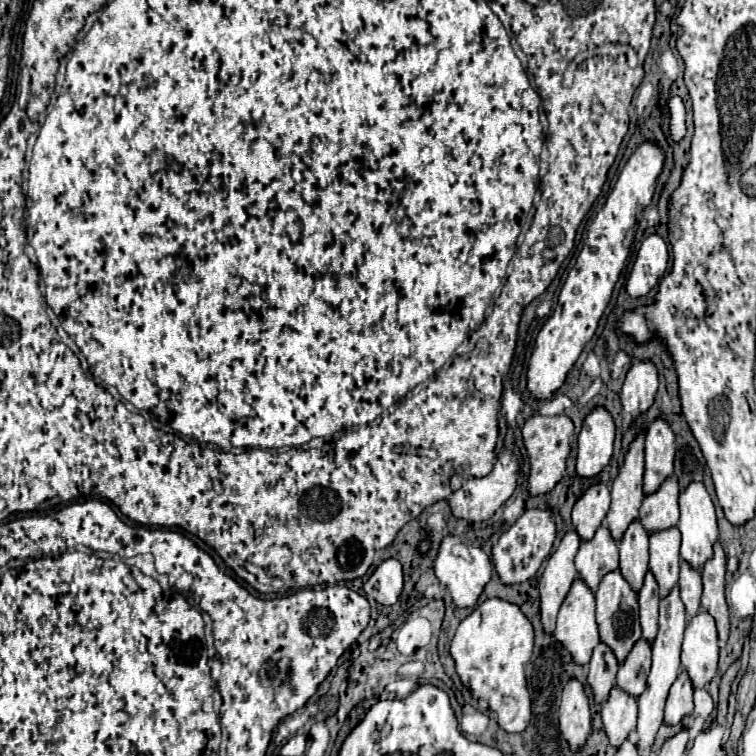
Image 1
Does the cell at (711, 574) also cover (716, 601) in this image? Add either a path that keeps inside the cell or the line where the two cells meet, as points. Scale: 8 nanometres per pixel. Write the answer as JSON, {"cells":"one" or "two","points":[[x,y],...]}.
{"cells":"one","points":[[716,588]]}

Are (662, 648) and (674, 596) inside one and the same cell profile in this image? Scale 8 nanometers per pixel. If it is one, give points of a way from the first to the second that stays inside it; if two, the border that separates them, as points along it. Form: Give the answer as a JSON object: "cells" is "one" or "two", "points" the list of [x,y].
{"cells":"one","points":[[664,650]]}

